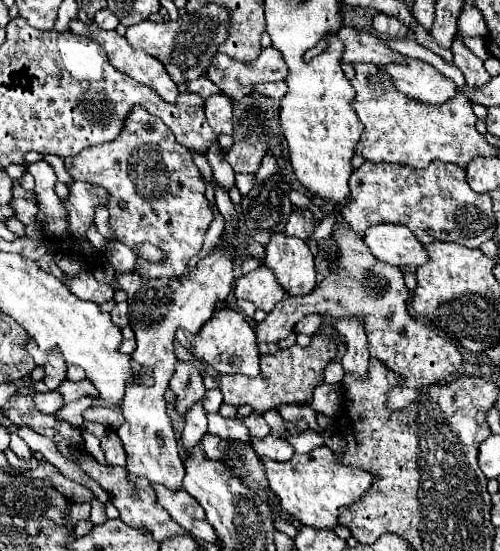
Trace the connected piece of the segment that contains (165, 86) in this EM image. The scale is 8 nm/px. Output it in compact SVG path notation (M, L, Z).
M73 20L73 22L71 22L71 32L79 32L79 34L89 34L89 36L93 36L93 40L99 42L99 44L105 48L111 66L115 66L117 70L125 72L125 74L131 76L133 80L151 86L151 88L153 88L161 98L165 98L167 102L175 102L175 98L179 96L177 84L169 78L167 70L163 70L163 64L161 64L155 56L151 58L151 54L147 54L147 52L143 52L143 50L133 50L131 44L127 44L125 36L119 36L115 30L103 30L103 28L99 28L99 26L87 26L87 24L83 24L81 20Z

